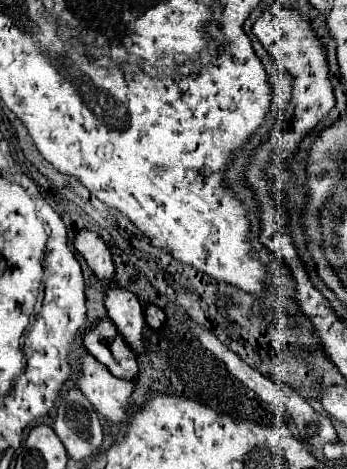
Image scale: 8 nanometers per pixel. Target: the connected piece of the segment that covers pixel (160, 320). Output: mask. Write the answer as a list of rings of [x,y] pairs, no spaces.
[[[145,304],[143,306],[143,312],[147,314],[147,324],[153,328],[153,330],[157,330],[157,328],[161,328],[163,324],[165,324],[165,314],[163,314],[163,310],[159,308],[159,306],[155,306],[155,304]]]

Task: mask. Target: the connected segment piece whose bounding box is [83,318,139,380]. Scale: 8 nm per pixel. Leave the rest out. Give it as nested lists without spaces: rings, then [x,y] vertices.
[[[101,318],[87,328],[83,332],[83,344],[87,352],[91,352],[119,378],[137,378],[137,356],[129,350],[129,346],[125,346],[125,338],[117,334],[117,328],[109,318]]]

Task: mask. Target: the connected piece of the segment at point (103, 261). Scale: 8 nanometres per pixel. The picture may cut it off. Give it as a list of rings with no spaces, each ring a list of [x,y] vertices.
[[[91,230],[79,232],[73,238],[73,246],[87,260],[87,264],[99,276],[101,282],[115,280],[115,266],[111,262],[111,252],[99,234],[95,234]]]

